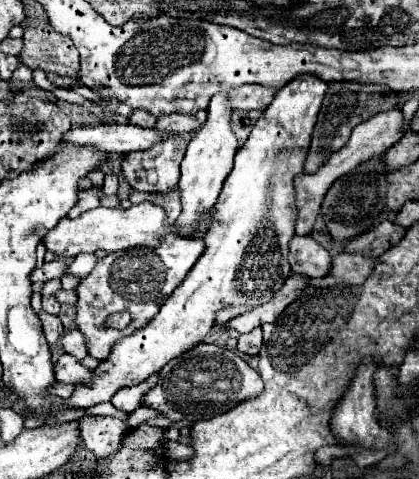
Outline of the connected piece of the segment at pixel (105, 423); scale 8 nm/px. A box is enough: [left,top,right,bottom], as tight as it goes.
[80,415,128,463]

